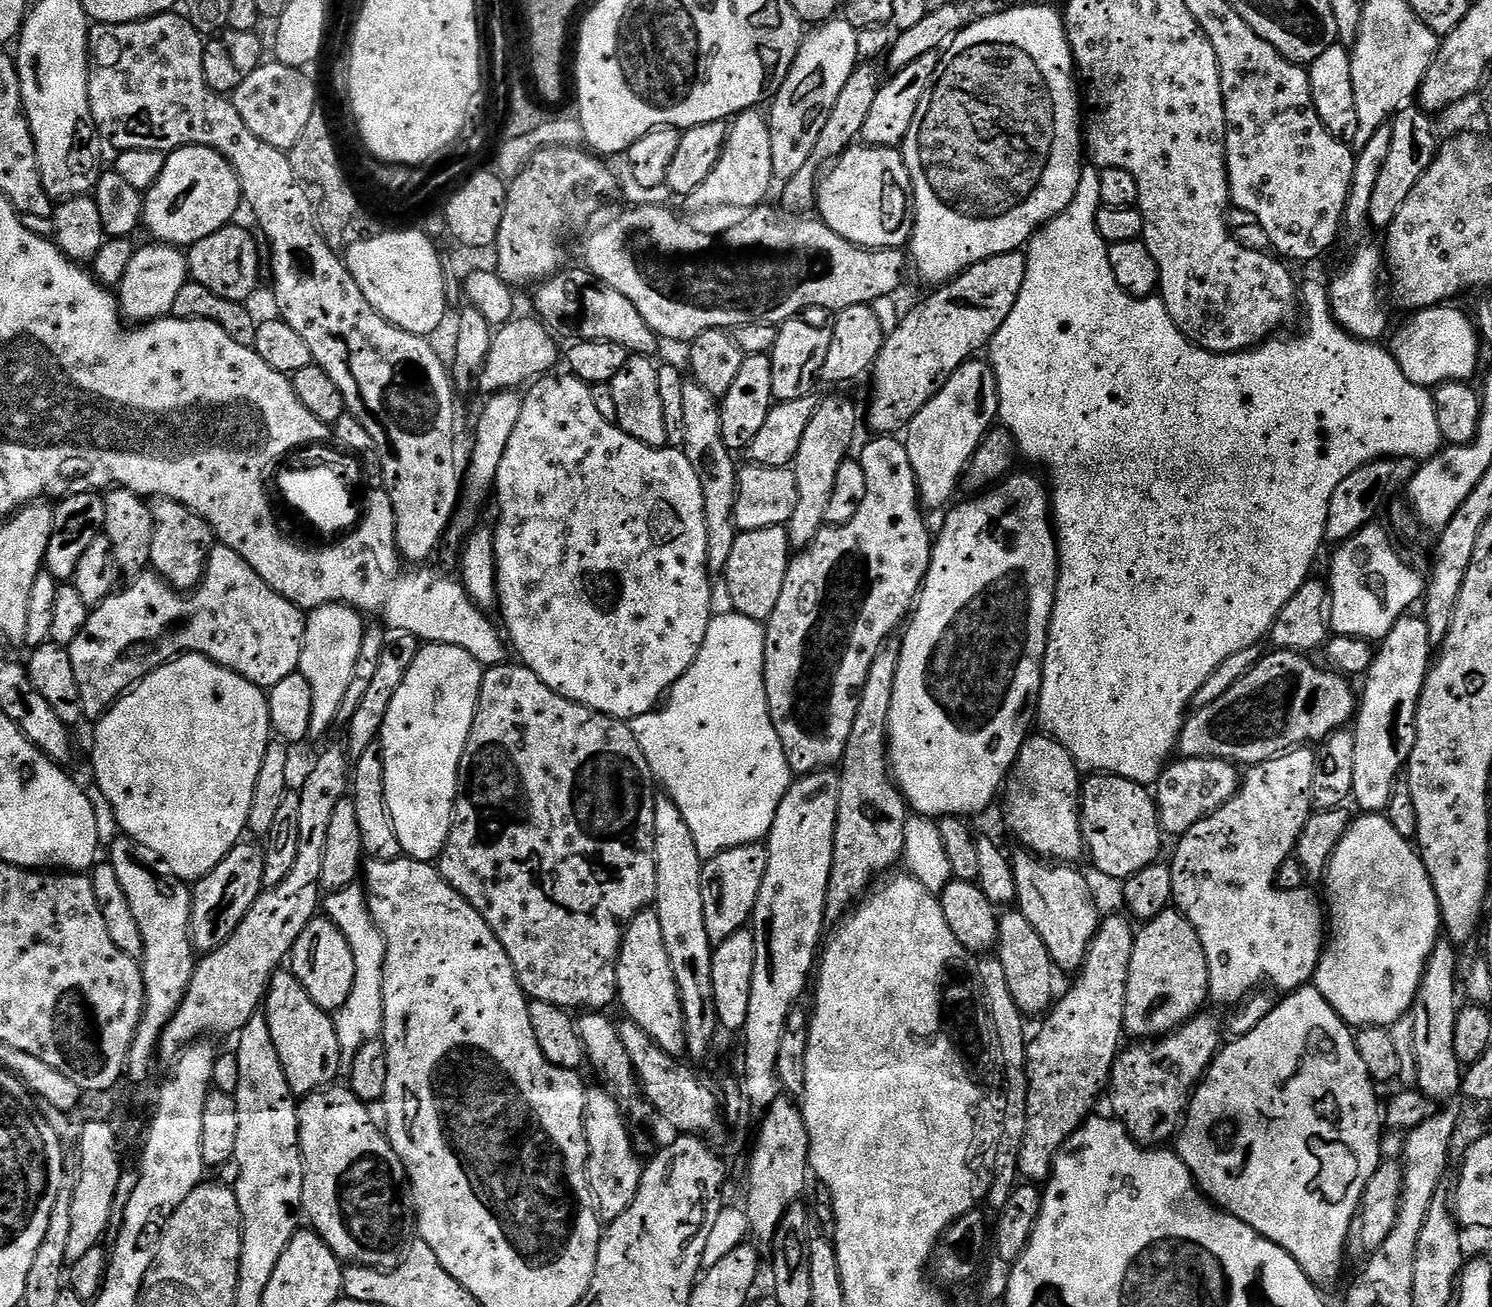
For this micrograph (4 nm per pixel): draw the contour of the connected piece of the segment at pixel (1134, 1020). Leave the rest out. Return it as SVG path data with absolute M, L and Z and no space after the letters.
M1169 906L1165 912L1153 920L1143 921L1136 932L1134 950L1130 954L1128 981L1126 982L1126 1014L1124 1030L1136 1042L1147 1042L1153 1038L1168 1035L1182 1027L1187 1020L1201 1011L1204 1003L1209 1003L1208 983L1210 970L1206 966L1206 950L1198 939L1198 930L1190 926L1188 919L1175 907Z

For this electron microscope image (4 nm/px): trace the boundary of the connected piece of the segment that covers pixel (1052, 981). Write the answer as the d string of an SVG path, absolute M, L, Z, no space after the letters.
M1008 910L1003 913L998 922L998 959L1002 962L1002 970L1006 973L1006 983L1010 985L1010 995L1014 997L1014 1002L1018 1006L1018 1010L1024 1013L1025 1017L1032 1016L1043 1017L1045 1013L1051 1009L1054 1001L1057 999L1056 992L1056 976L1058 977L1058 969L1052 963L1050 958L1050 950L1046 950L1046 942L1042 942L1042 937L1038 935L1038 930L1034 930L1034 926L1030 926L1030 922L1026 922L1026 918L1018 910Z

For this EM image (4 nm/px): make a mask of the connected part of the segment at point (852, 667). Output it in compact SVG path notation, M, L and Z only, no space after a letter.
M880 434L872 439L876 440L870 441L858 453L862 470L866 470L866 498L862 502L861 508L858 509L858 514L854 514L854 518L850 518L850 522L845 524L821 528L819 534L812 539L812 543L807 548L797 551L789 559L786 582L782 582L782 594L778 598L778 606L766 622L768 641L764 655L764 681L766 682L768 709L770 718L774 722L774 730L778 730L778 738L782 738L782 750L786 750L786 762L796 774L822 772L839 765L840 761L844 759L846 742L850 742L850 730L854 727L854 714L858 714L858 702L862 690L866 686L866 676L870 674L870 666L873 665L874 658L878 658L878 650L882 650L882 646L893 639L895 632L892 631L896 627L899 629L909 619L932 561L934 536L931 531L928 533L928 524L924 521L923 514L925 515L925 513L922 511L914 466L910 466L908 445L903 439L892 434Z

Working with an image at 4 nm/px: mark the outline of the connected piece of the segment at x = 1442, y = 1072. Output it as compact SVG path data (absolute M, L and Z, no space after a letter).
M1447 938L1437 940L1428 959L1416 1000L1410 1013L1414 1022L1414 1058L1416 1059L1415 1087L1432 1100L1452 1100L1462 1088L1462 1065L1454 1050L1456 1016L1462 1001L1456 993L1457 945Z

